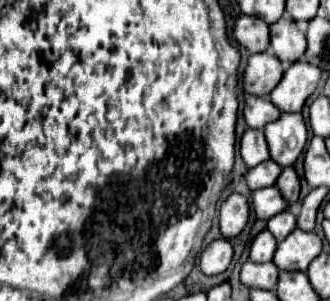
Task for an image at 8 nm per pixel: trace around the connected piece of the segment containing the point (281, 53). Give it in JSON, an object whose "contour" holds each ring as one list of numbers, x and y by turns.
{"contour":[[282,17,278,23,270,25,270,45,276,57,282,63,296,63,304,57,306,51,306,37,302,31,298,31,296,23,292,19]]}

